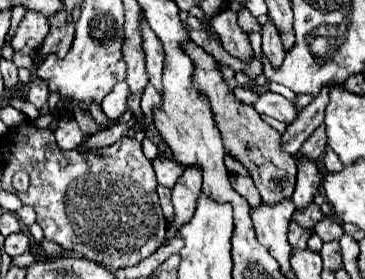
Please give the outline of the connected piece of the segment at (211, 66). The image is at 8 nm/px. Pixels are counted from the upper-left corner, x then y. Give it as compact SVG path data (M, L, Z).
M186 42L184 46L186 46L186 54L196 64L196 72L194 72L196 86L210 98L216 126L222 132L224 148L228 150L228 154L232 158L238 158L250 170L250 176L252 176L264 204L274 206L282 200L292 198L292 192L296 186L296 160L294 160L294 156L290 156L288 152L282 150L280 134L272 126L268 126L250 104L244 104L234 96L234 90L226 84L226 78L222 76L222 70L212 54L202 50L194 42Z

